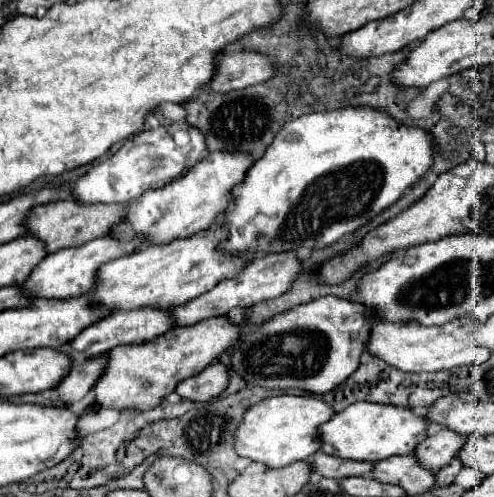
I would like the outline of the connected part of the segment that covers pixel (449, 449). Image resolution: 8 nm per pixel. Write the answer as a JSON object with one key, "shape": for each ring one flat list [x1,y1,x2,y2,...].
{"shape":[[447,428,439,430,437,434,433,436,427,436,417,448,415,448,415,456,417,456,417,462,431,470,431,472,437,472,441,470,443,466,447,466,455,456,457,452,465,446,465,438,461,438,459,434,455,432,449,432]]}

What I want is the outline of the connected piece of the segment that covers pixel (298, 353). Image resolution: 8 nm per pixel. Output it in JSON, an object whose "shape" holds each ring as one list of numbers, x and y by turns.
{"shape":[[323,296,313,302,295,306,283,314,277,314,259,330,247,334,241,340,241,348,233,352,231,368,241,374,249,386,299,388,313,394,325,394,343,384,359,368,359,358,365,352,365,340,369,340,369,332,377,322,379,318,375,316,375,312,359,302,337,296]]}

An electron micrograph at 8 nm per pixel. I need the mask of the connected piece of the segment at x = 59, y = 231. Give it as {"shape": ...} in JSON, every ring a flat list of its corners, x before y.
{"shape":[[69,198,69,200,59,200,59,202,33,208,33,212,29,214,27,226,29,226,29,234,35,234,37,238,41,238,47,244,47,252,51,254,61,248,79,246,93,238,109,234,113,226,125,220,125,216,127,216,127,204,81,204]]}

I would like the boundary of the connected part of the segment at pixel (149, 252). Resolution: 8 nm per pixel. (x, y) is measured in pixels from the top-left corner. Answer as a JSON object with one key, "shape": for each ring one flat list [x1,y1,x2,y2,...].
{"shape":[[215,224,207,232,189,238,177,238,169,244,147,244,145,248,131,256,111,260,101,266,91,300,107,306,109,310,135,310,145,306,169,308,185,304,213,288,217,280,233,276,237,268,245,268,245,264,249,264,249,260,253,258,251,252,239,254,219,252,219,244,225,240,227,228,223,224]]}

